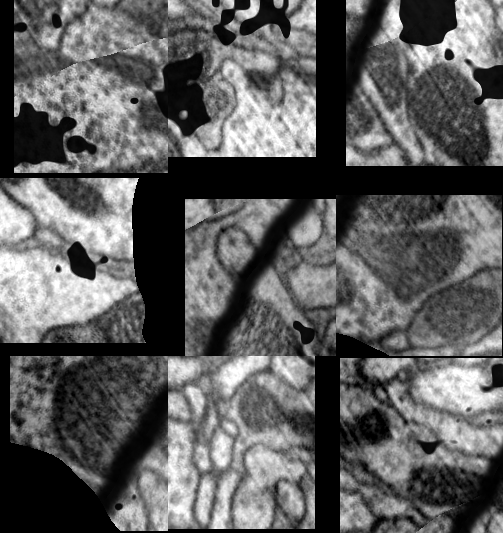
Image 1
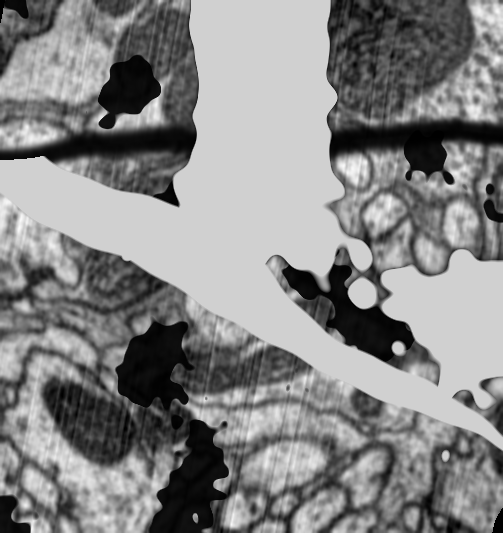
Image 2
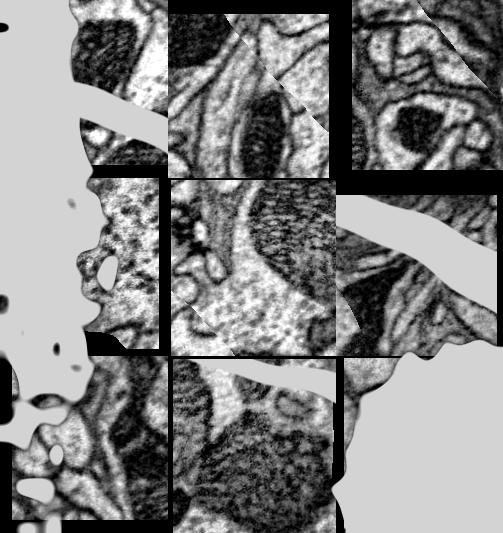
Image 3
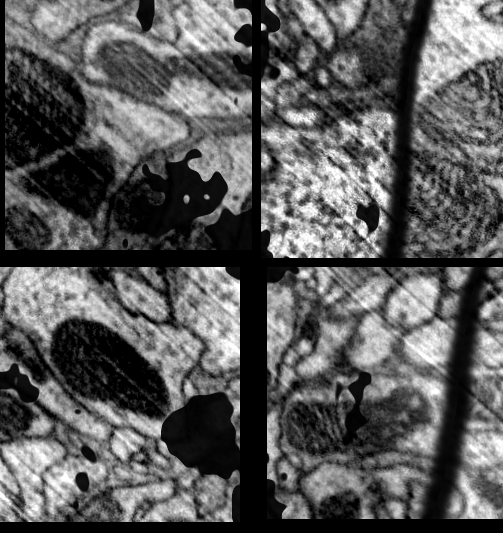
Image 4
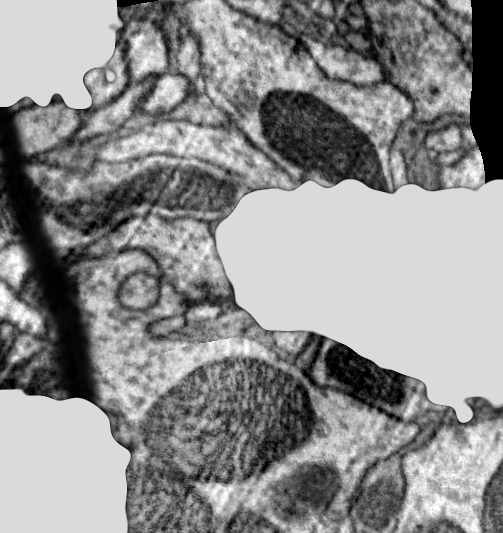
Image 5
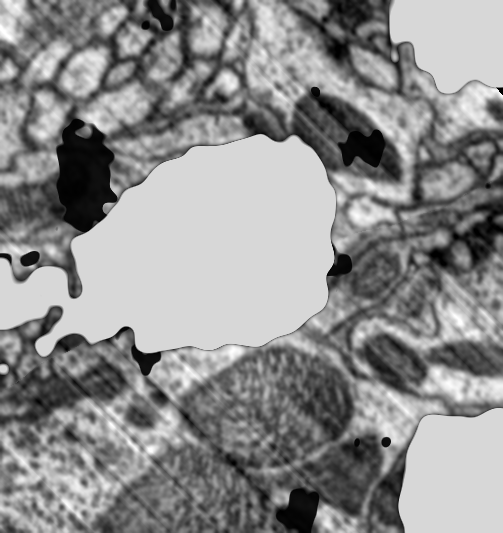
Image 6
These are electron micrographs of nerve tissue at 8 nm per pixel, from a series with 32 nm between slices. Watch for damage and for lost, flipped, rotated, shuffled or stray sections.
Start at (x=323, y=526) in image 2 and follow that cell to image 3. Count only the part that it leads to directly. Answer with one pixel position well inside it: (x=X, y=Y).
(x=32, y=460)

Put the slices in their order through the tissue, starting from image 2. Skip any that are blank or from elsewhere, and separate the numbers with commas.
2, 1, 6, 4, 5, 3

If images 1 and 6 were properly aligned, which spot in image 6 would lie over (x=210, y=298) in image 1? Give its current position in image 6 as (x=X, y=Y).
(x=179, y=372)

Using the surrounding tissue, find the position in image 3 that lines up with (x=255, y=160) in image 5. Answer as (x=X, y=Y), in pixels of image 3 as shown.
(x=229, y=71)

